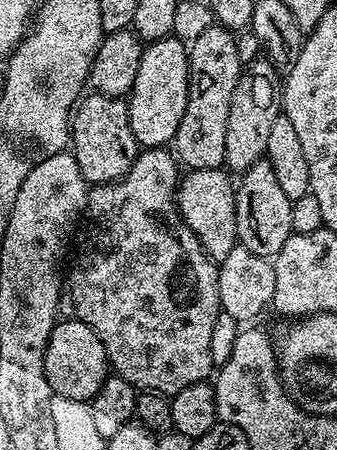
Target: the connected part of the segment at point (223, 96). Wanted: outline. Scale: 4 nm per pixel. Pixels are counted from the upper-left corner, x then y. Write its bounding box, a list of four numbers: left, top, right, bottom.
[172,24,244,171]

